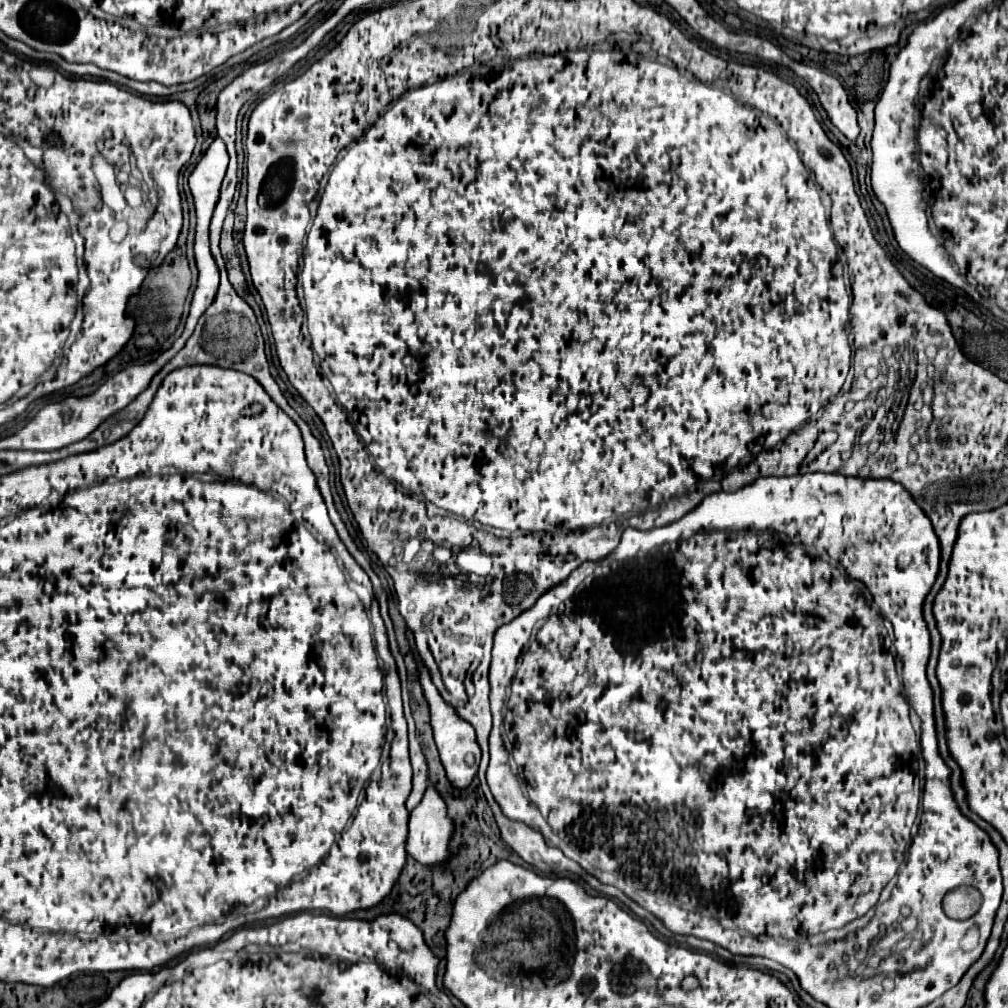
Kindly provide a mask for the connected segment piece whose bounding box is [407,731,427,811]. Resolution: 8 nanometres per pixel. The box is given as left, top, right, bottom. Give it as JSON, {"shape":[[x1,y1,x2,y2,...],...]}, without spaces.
{"shape":[[409,731,409,753,411,753,411,765,413,765,413,789,407,799,407,809,411,811,423,799,423,793,427,789,427,763,421,753,415,731]]}

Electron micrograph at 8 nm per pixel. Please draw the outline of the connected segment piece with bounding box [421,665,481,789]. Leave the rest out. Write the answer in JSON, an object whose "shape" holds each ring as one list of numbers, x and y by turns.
{"shape":[[421,665,421,685,423,685,425,697,427,697,429,707,431,707,431,725,433,725,435,743,437,743,437,749,439,749,439,755,441,755,441,763,443,763,443,767,447,771,447,779,451,781,453,787,465,789,473,781,473,777,475,777,475,773,479,769,479,761,481,761,481,749,479,749,479,745,475,741,475,731,473,731,473,727,469,723,461,721,455,715,455,709,451,705,447,705,441,699,441,695,433,687,433,683,429,679,429,673,427,673,427,669,423,665]]}

